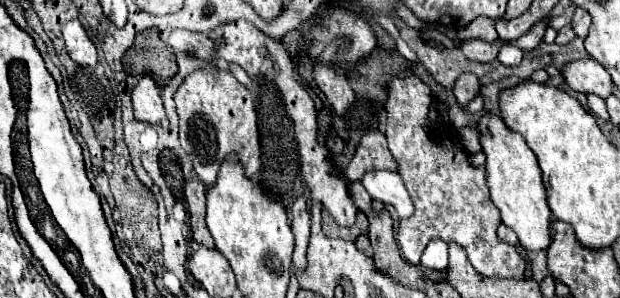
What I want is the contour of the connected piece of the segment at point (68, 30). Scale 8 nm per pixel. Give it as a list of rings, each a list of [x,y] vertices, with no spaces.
[[[77,19],[65,23],[63,39],[65,39],[67,53],[71,55],[73,61],[77,61],[79,65],[87,65],[87,67],[95,67],[97,65],[97,57],[99,57],[97,55],[97,47],[89,39],[87,31],[83,29],[83,25]]]

